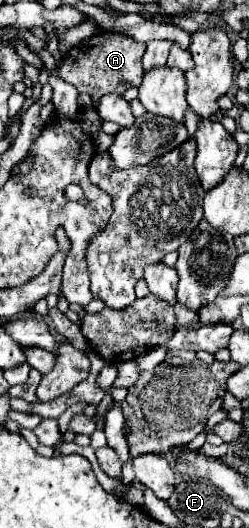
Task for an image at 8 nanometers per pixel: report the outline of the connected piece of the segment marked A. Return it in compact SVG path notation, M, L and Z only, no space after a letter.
M101 33L101 35L83 39L81 43L73 45L67 51L67 55L63 57L59 75L63 81L71 83L79 93L87 93L93 99L101 99L103 95L109 95L109 93L123 95L129 87L141 85L143 53L145 53L145 43L139 43L139 41L131 39L129 35Z

